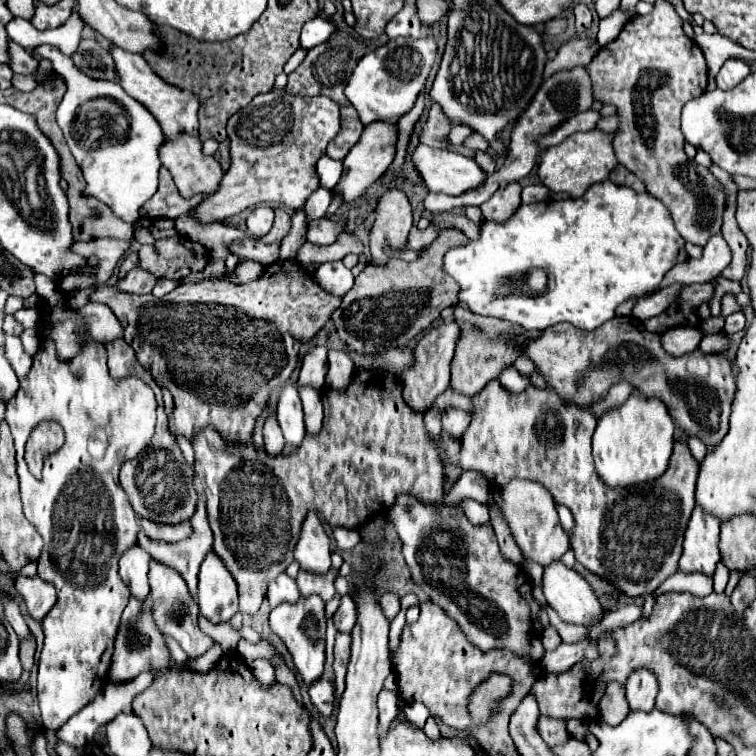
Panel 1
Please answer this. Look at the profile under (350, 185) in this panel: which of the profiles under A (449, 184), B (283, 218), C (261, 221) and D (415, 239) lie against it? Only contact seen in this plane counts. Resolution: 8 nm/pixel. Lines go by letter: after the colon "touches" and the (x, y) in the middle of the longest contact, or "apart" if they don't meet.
A: apart
B: apart
C: apart
D: apart

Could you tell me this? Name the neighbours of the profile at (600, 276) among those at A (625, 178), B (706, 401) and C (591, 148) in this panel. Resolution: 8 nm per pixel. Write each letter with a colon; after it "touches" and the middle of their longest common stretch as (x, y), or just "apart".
A: touches (626, 186)
B: touches (575, 326)
C: touches (587, 188)

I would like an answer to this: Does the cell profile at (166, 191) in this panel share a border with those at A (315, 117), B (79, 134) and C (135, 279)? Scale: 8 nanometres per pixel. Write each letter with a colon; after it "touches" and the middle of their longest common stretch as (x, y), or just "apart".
A: touches (199, 204)
B: touches (154, 193)
C: apart

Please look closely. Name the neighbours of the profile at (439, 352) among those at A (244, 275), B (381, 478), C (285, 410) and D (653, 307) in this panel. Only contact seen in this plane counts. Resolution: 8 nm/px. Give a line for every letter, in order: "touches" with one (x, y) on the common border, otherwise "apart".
A: apart
B: touches (405, 400)
C: apart
D: apart

